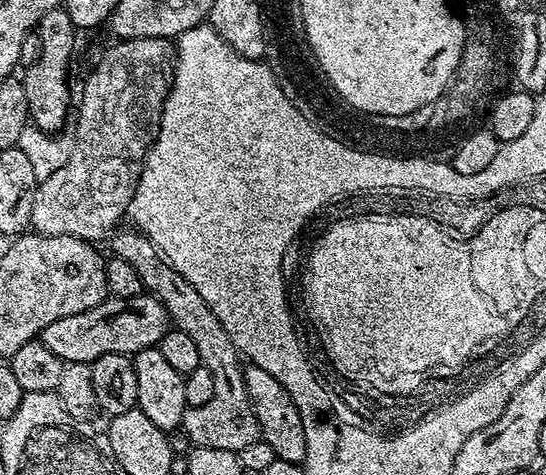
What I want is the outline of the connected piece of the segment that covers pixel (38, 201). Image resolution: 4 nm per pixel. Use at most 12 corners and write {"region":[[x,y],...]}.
{"region":[[161,37],[122,39],[78,98],[34,232],[110,238],[171,89]]}

